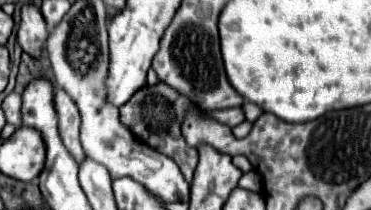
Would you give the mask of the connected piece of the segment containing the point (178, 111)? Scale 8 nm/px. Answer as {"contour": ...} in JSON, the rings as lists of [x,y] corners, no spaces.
{"contour":[[[158,83],[156,87],[142,87],[128,103],[120,107],[120,119],[122,123],[146,145],[154,147],[156,151],[162,151],[170,159],[174,159],[184,175],[184,179],[190,183],[194,167],[198,163],[198,151],[190,149],[180,133],[180,125],[184,119],[184,111],[188,107],[194,107],[184,95],[180,95],[176,89],[168,87],[166,83]]]}

